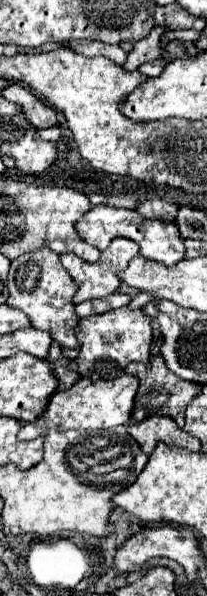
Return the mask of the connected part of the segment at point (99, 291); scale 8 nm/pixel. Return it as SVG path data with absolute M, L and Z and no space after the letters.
M114 238L112 244L102 252L100 260L90 264L74 254L62 254L60 260L70 276L80 286L74 294L74 304L94 298L106 298L120 288L118 272L138 254L138 244L126 238Z

